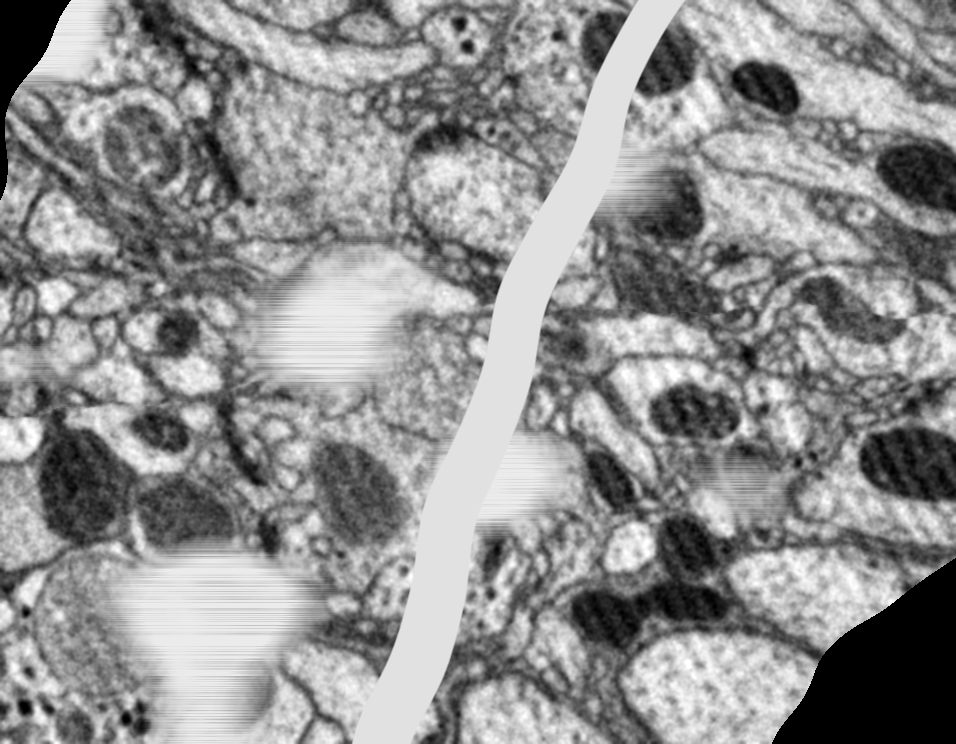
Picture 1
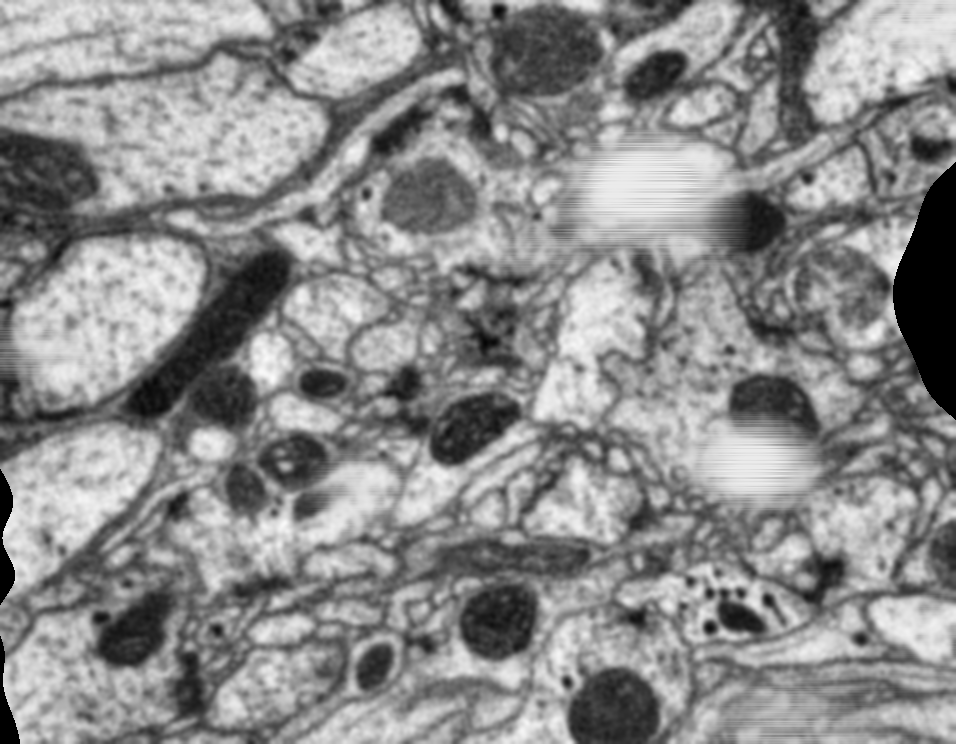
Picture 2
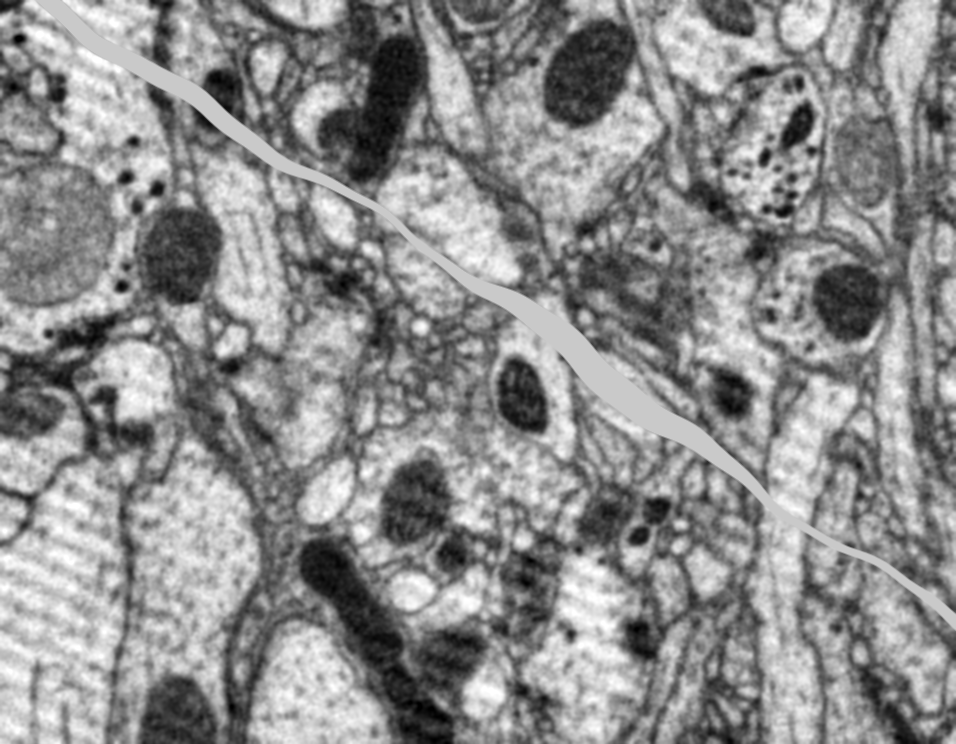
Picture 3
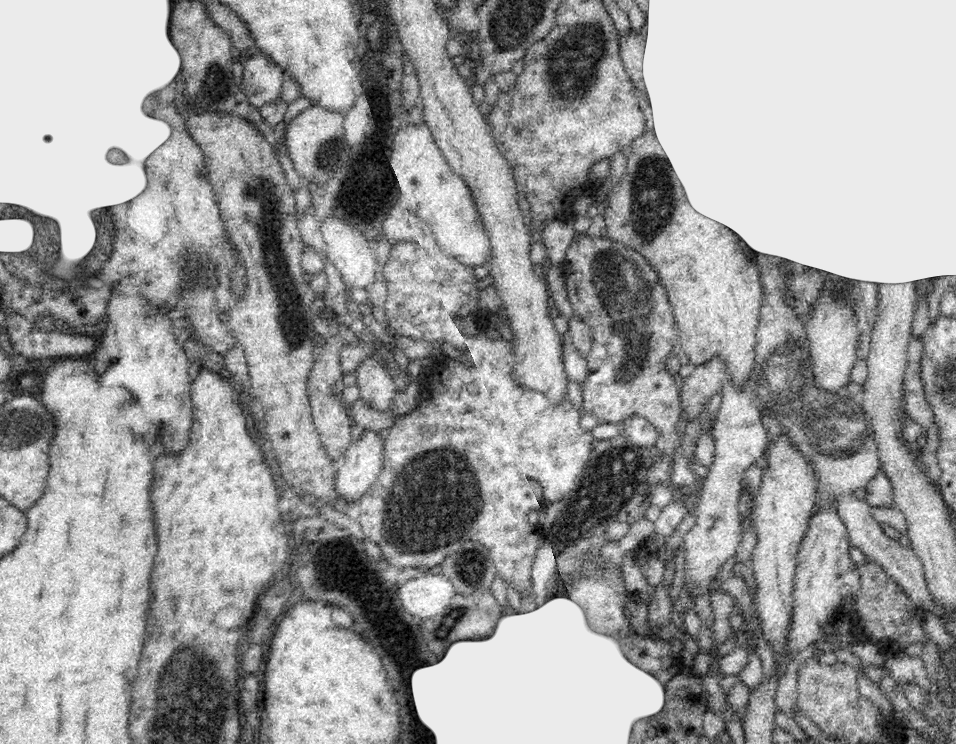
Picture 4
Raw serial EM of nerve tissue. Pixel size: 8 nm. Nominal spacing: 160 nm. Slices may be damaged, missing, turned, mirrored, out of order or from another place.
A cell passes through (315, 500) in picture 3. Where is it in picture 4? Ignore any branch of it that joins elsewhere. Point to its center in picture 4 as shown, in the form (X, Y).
(360, 467)

